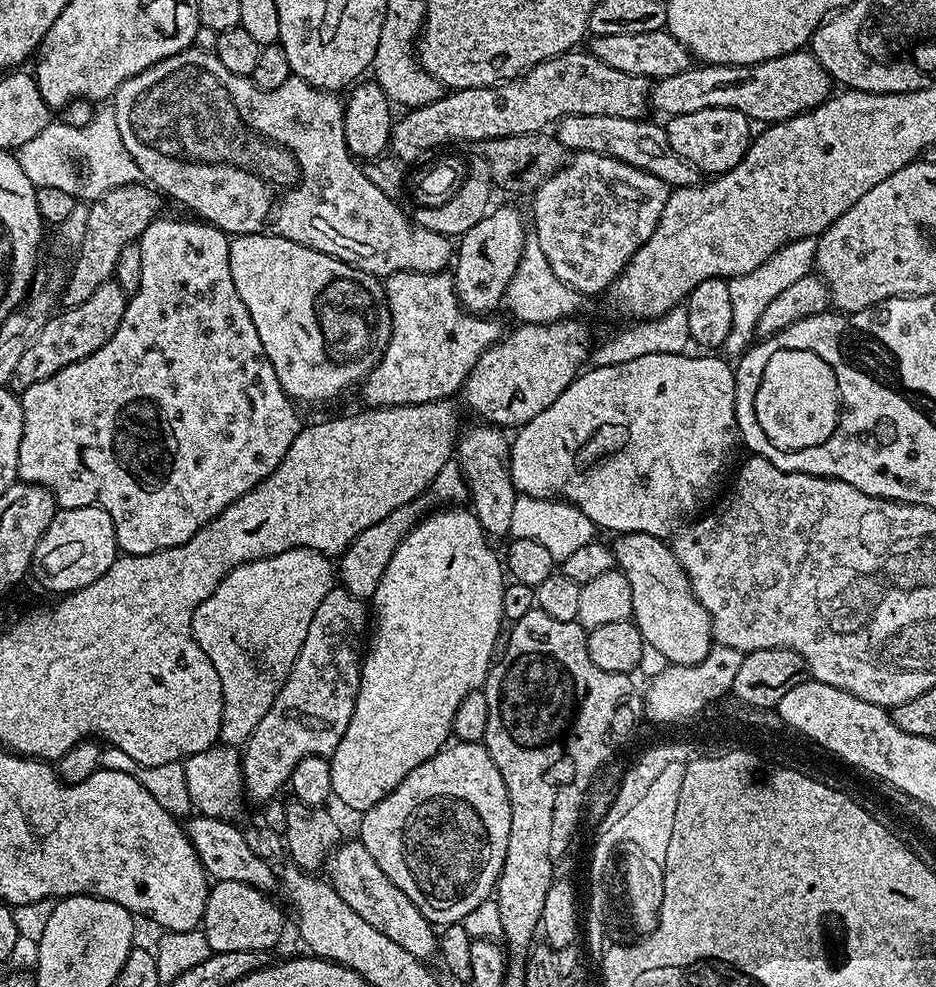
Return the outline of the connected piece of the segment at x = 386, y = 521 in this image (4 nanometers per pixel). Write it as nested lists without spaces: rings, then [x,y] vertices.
[[[455,459],[448,460],[446,466],[442,466],[442,470],[433,478],[425,495],[416,497],[406,506],[398,506],[398,510],[386,514],[386,518],[382,518],[382,522],[362,530],[362,534],[358,534],[358,538],[353,544],[342,553],[338,560],[338,576],[339,579],[340,576],[344,579],[341,580],[343,587],[353,592],[355,596],[371,598],[376,593],[378,582],[382,578],[390,558],[394,558],[394,550],[398,550],[398,546],[405,540],[409,532],[425,519],[426,513],[429,511],[427,508],[431,506],[432,500],[436,504],[460,504],[463,500],[465,503],[469,496],[470,491],[468,482],[464,479],[464,471]]]

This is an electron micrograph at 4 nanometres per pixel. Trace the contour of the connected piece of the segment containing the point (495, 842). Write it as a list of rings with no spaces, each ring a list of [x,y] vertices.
[[[449,743],[426,762],[422,762],[414,770],[410,770],[410,774],[406,774],[406,778],[402,778],[398,787],[390,794],[386,794],[386,798],[382,798],[382,802],[378,802],[373,808],[369,808],[367,812],[363,813],[359,820],[358,839],[364,843],[366,850],[370,850],[374,862],[378,862],[378,866],[382,866],[382,874],[386,874],[386,878],[390,878],[390,882],[394,882],[394,886],[398,886],[398,890],[402,890],[406,894],[406,898],[410,898],[410,902],[414,902],[414,906],[418,906],[420,913],[434,926],[461,923],[466,918],[466,914],[470,914],[470,910],[474,910],[474,906],[482,906],[482,902],[495,893],[496,883],[502,870],[502,862],[506,862],[506,846],[512,821],[512,803],[508,800],[508,791],[504,785],[502,774],[498,770],[494,758],[490,758],[483,743]]]

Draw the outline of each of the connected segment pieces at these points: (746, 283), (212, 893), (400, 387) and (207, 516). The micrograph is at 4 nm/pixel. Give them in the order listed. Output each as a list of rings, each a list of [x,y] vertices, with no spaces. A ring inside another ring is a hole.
[[[815,239],[795,240],[784,248],[780,248],[770,258],[766,258],[766,262],[762,262],[762,266],[758,266],[758,270],[754,270],[750,274],[731,277],[728,280],[730,306],[734,312],[734,318],[732,319],[732,329],[726,334],[726,340],[722,345],[725,357],[736,358],[748,351],[754,340],[758,318],[762,318],[766,306],[781,290],[786,290],[793,282],[798,282],[798,278],[809,275],[813,271],[815,258]]]
[[[215,881],[209,887],[202,931],[212,952],[254,950],[271,953],[284,936],[284,912],[271,900],[267,891],[246,881]]]
[[[447,271],[430,274],[395,272],[383,281],[383,285],[392,315],[392,333],[378,366],[374,366],[363,385],[365,405],[368,408],[397,408],[442,400],[451,397],[451,392],[459,393],[470,370],[474,370],[478,358],[482,358],[485,350],[501,339],[499,322],[492,320],[496,318],[474,316],[465,312],[460,299],[456,297],[456,281]]]
[[[196,218],[164,219],[150,222],[140,236],[141,285],[130,296],[122,322],[118,330],[114,330],[110,342],[106,342],[106,346],[94,354],[66,366],[42,382],[34,382],[34,386],[19,393],[24,411],[24,429],[22,442],[18,446],[17,477],[25,484],[37,484],[50,490],[60,508],[96,506],[107,510],[114,522],[116,547],[130,556],[149,556],[158,550],[182,546],[194,538],[194,534],[222,514],[226,506],[258,487],[266,477],[278,470],[282,458],[286,458],[286,450],[290,450],[302,427],[300,416],[296,413],[297,405],[282,390],[278,374],[274,374],[274,366],[270,366],[270,358],[266,358],[266,350],[262,350],[262,338],[258,338],[258,330],[254,330],[254,318],[250,318],[246,302],[242,302],[242,298],[238,298],[238,290],[234,290],[234,278],[230,278],[229,237],[213,224]]]

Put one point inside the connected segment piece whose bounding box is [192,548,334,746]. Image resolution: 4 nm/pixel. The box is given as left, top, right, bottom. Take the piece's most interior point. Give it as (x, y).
(253, 626)

